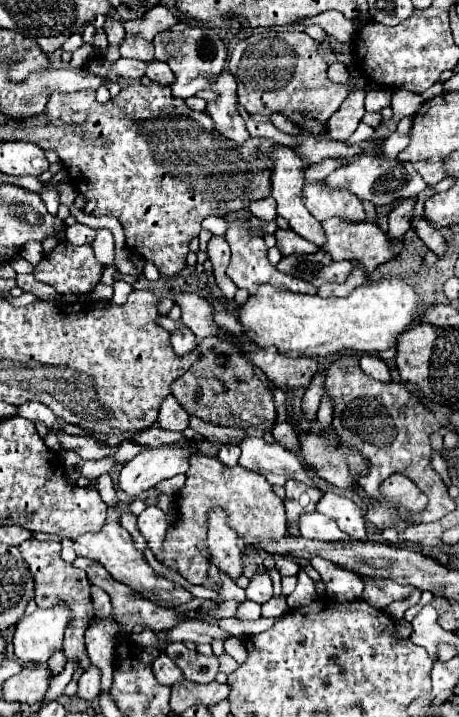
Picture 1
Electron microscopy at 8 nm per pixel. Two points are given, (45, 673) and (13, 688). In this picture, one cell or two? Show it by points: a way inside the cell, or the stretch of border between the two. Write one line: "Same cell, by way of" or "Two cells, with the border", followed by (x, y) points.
Same cell, by way of (28, 685)

